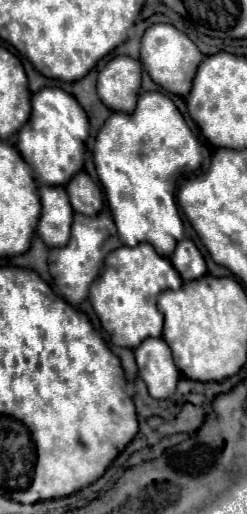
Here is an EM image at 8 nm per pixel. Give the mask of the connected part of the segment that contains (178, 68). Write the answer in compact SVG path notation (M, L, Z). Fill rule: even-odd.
M152 24L144 36L142 36L142 48L140 48L140 60L144 70L150 74L150 78L160 84L164 90L188 96L192 90L192 80L196 76L196 68L202 62L202 52L198 46L180 30L176 30L172 24Z

